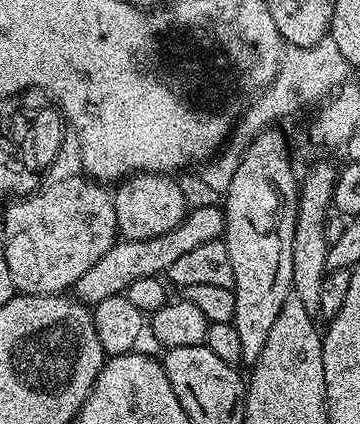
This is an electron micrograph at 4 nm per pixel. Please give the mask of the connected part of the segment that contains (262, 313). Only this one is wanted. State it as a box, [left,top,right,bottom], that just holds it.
[221,126,300,366]

